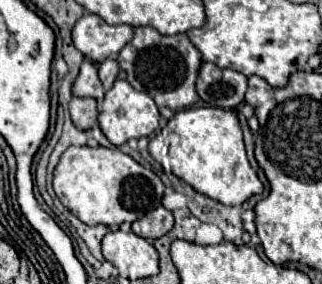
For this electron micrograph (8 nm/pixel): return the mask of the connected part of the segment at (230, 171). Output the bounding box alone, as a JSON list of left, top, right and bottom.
[148,107,264,205]

